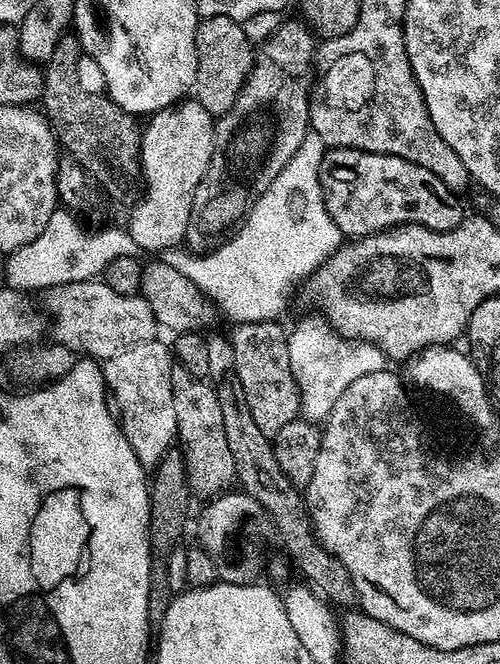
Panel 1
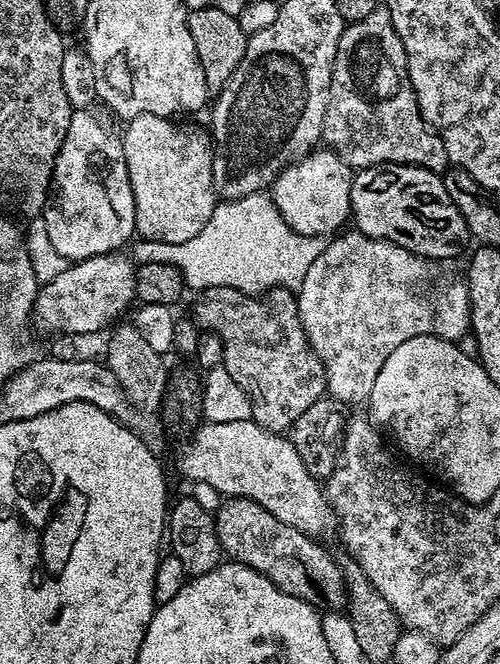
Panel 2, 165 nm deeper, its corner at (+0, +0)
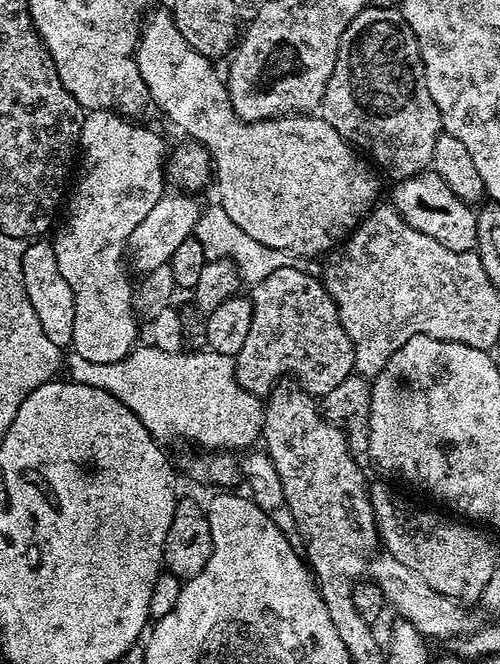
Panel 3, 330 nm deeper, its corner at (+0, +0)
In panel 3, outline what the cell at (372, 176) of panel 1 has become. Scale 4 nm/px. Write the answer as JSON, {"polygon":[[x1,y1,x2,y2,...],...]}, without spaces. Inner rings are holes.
{"polygon":[[425,170,416,176,408,176,399,181,392,192,390,203,407,224,414,226,422,234,434,238,434,242,442,242,446,250,470,252,476,247,476,212,473,205,460,200,442,178,431,170]]}

